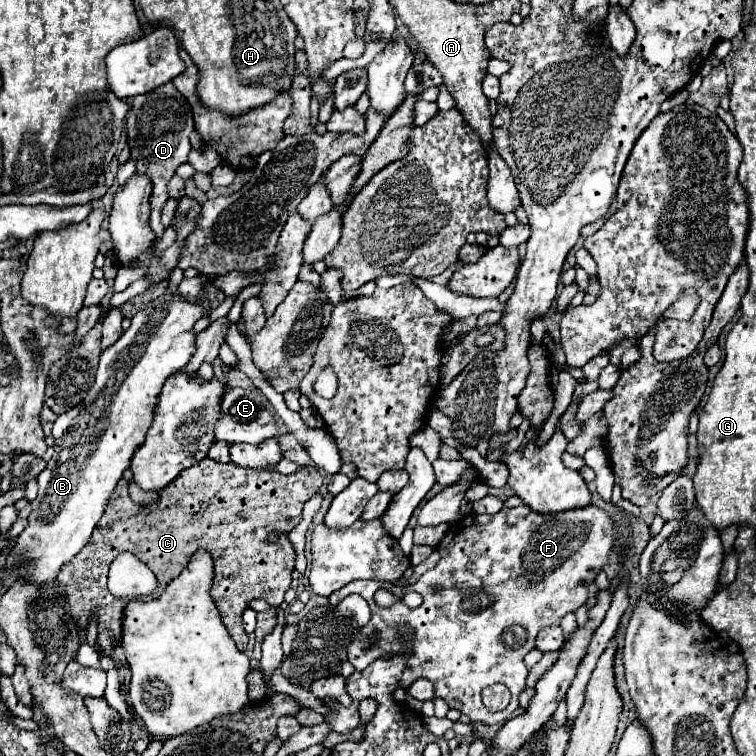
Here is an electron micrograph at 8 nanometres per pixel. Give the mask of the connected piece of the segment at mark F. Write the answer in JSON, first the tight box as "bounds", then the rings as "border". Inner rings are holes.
{"bounds":[329,504,613,724],"border":[[[521,504],[521,506],[517,506],[517,508],[503,508],[501,512],[497,512],[497,514],[493,514],[493,516],[489,516],[489,514],[467,514],[467,516],[463,516],[463,518],[457,520],[453,526],[449,526],[449,532],[447,532],[445,538],[439,542],[439,546],[449,546],[449,554],[443,554],[443,556],[441,556],[441,562],[439,562],[433,570],[427,570],[413,586],[403,588],[403,586],[391,586],[391,582],[357,580],[357,582],[351,582],[349,586],[345,586],[341,592],[337,590],[335,594],[329,596],[329,602],[331,602],[331,604],[337,604],[337,602],[341,602],[345,596],[349,596],[349,594],[359,594],[359,596],[363,596],[363,598],[369,602],[369,606],[371,606],[371,620],[369,620],[367,628],[363,628],[363,632],[347,646],[347,660],[353,664],[353,648],[367,648],[365,644],[367,644],[367,640],[369,640],[371,634],[377,634],[377,642],[375,642],[373,648],[381,648],[381,652],[383,652],[383,648],[389,648],[389,650],[391,650],[391,644],[393,644],[393,652],[399,654],[399,626],[407,626],[407,628],[413,630],[413,644],[409,642],[409,644],[405,646],[405,648],[409,648],[411,654],[409,654],[409,660],[407,660],[407,666],[405,666],[405,674],[403,674],[403,680],[401,680],[401,688],[411,686],[417,678],[427,678],[427,680],[431,680],[433,686],[435,686],[435,696],[437,696],[437,698],[443,698],[443,700],[449,704],[449,708],[457,708],[461,714],[469,716],[471,722],[481,722],[481,724],[497,724],[497,722],[503,722],[503,720],[511,718],[513,712],[519,708],[519,700],[517,700],[517,698],[519,698],[519,694],[525,690],[525,676],[527,676],[527,668],[525,668],[525,664],[523,664],[523,658],[525,658],[525,654],[527,654],[531,648],[535,648],[535,638],[537,638],[539,630],[543,630],[545,626],[559,624],[561,618],[563,618],[565,614],[575,612],[575,610],[587,600],[587,588],[589,588],[589,584],[595,580],[595,576],[599,574],[599,570],[605,566],[605,562],[607,562],[607,558],[609,558],[609,552],[611,552],[611,546],[613,546],[613,522],[611,522],[611,518],[609,518],[609,514],[607,514],[605,510],[595,508],[595,506],[577,508],[577,510],[565,510],[565,512],[557,512],[557,514],[537,514],[537,512],[529,510],[529,506]],[[381,588],[383,588],[383,590],[389,590],[389,592],[395,594],[397,598],[403,598],[407,592],[417,592],[417,594],[423,596],[423,604],[421,604],[419,608],[409,608],[407,604],[397,602],[397,604],[393,604],[393,606],[389,606],[389,608],[381,608],[381,606],[377,606],[375,600],[373,600],[373,594],[375,594],[377,590],[381,590]],[[495,682],[503,682],[503,684],[511,690],[511,704],[509,704],[505,710],[491,714],[485,706],[481,706],[481,690],[483,690],[485,686],[489,686],[489,684],[495,684]]]}

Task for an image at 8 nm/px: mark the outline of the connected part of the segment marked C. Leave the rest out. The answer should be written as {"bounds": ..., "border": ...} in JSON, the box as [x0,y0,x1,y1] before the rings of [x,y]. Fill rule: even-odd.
{"bounds":[57,458,321,658],"border":[[[205,458],[197,462],[197,466],[183,470],[165,490],[159,490],[155,502],[141,506],[131,502],[127,480],[121,480],[89,544],[57,574],[59,582],[67,586],[73,618],[87,630],[89,618],[97,616],[97,642],[103,646],[103,654],[113,658],[119,648],[113,646],[113,640],[121,638],[121,616],[129,600],[117,598],[107,590],[109,564],[121,552],[133,552],[157,576],[157,588],[147,596],[147,600],[151,600],[159,598],[165,586],[181,574],[197,548],[205,548],[215,558],[213,600],[237,648],[245,650],[249,638],[243,630],[241,614],[255,598],[263,598],[271,606],[281,606],[285,592],[291,588],[295,564],[295,550],[287,534],[301,522],[303,504],[319,492],[321,484],[321,472],[309,466],[285,476],[275,470],[249,470],[233,462],[223,464]],[[271,532],[277,534],[275,542],[267,540]]]}

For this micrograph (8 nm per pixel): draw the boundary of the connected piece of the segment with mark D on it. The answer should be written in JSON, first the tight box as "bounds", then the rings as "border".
{"bounds":[127,82,195,238],"border":[[[169,82],[159,86],[149,94],[135,96],[131,102],[131,110],[127,114],[127,136],[131,146],[131,158],[137,160],[137,172],[151,176],[153,194],[151,194],[151,228],[157,238],[163,236],[165,228],[161,224],[161,210],[169,200],[167,184],[173,178],[175,170],[187,162],[187,154],[191,150],[189,134],[195,130],[191,106],[185,96]]]}

